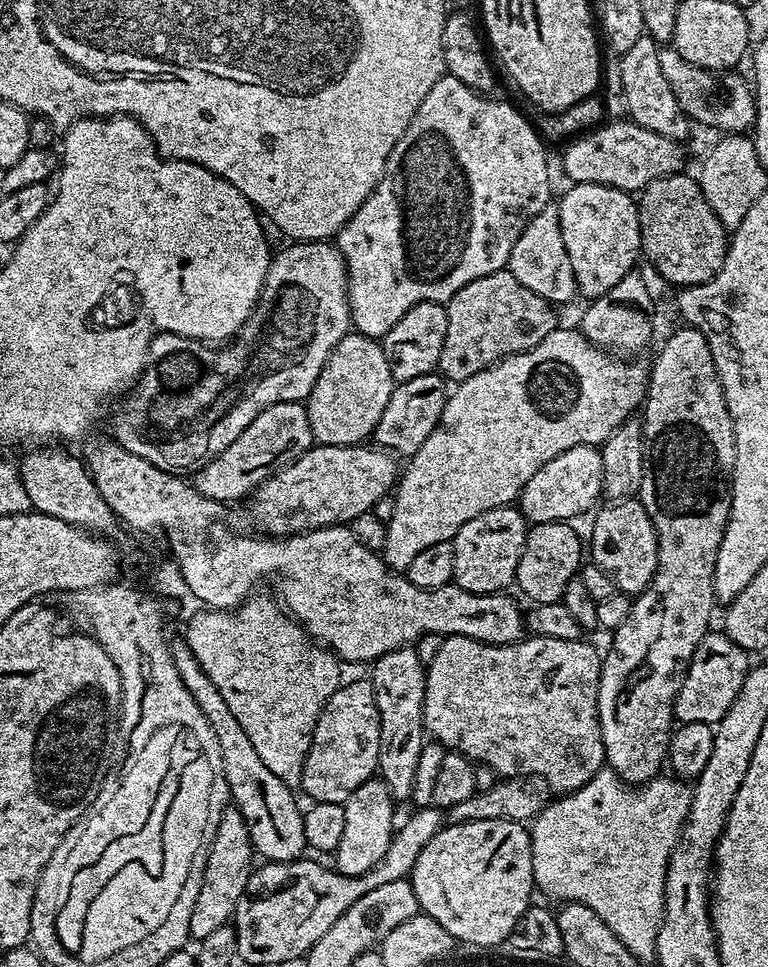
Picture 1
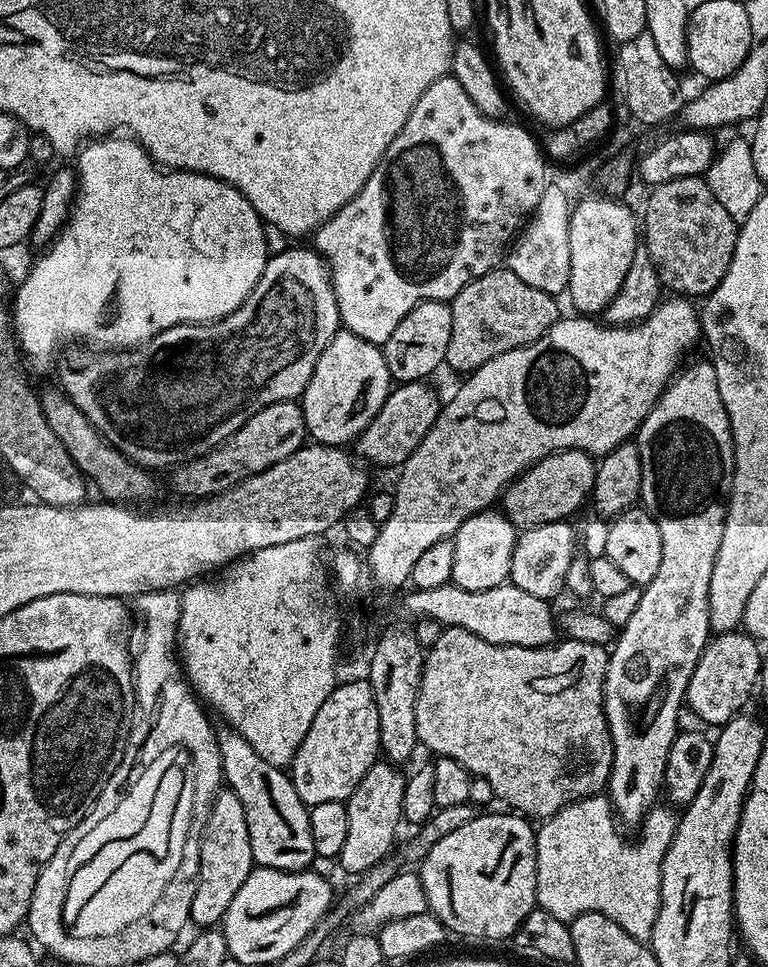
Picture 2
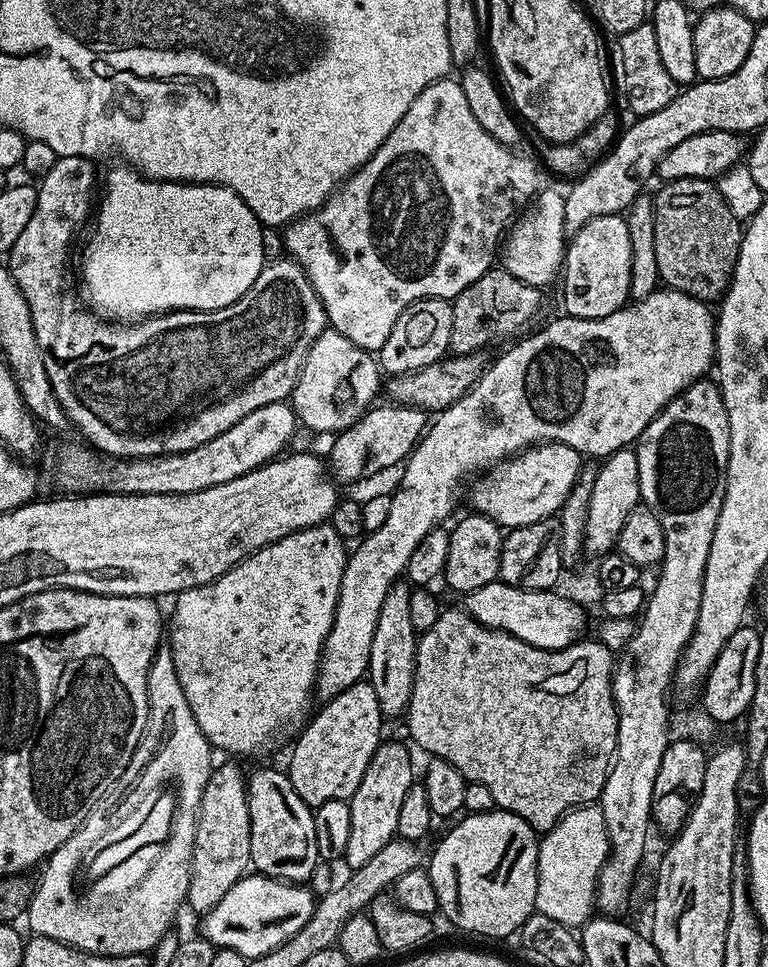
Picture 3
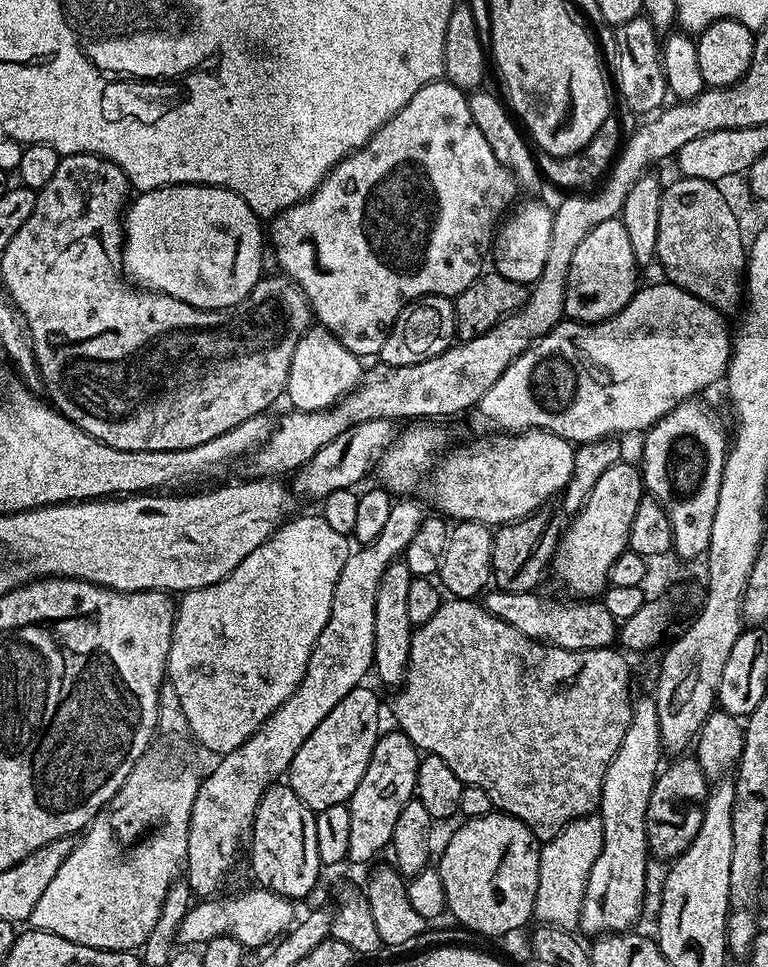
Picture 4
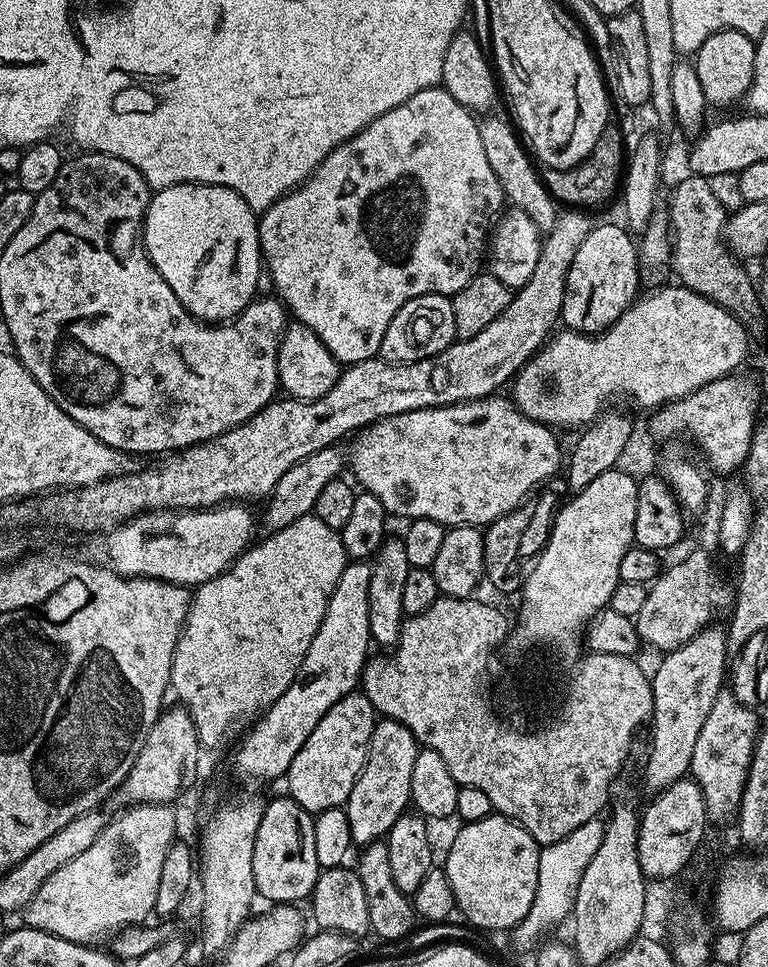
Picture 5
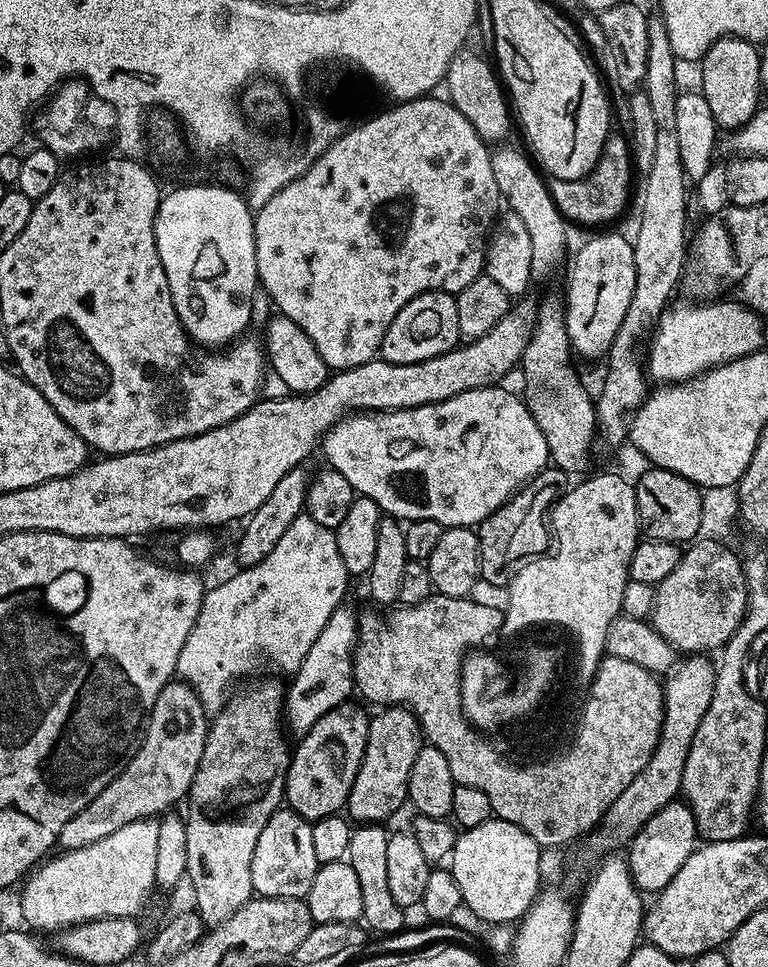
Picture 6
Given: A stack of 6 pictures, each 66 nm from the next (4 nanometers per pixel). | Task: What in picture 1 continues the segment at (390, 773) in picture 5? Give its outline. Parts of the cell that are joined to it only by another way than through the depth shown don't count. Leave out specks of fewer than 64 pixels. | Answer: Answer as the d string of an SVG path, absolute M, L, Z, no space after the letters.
M379 778L362 782L362 786L358 786L358 790L354 790L354 794L350 794L343 805L346 822L342 825L342 842L338 842L334 853L334 867L343 876L366 874L366 870L382 862L382 854L386 854L386 850L392 845L392 833L397 823L397 805L386 782Z

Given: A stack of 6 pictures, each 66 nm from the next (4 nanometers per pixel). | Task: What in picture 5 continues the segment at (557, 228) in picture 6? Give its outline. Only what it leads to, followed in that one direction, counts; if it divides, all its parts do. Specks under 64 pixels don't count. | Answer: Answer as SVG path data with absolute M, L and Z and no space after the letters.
M485 115L479 121L482 146L486 146L486 159L489 160L494 174L500 180L507 203L511 207L520 208L526 214L530 214L530 218L534 218L534 222L540 229L552 229L558 215L558 205L548 192L548 187L544 184L533 157L526 151L517 129L511 123L508 125L502 117L492 115Z

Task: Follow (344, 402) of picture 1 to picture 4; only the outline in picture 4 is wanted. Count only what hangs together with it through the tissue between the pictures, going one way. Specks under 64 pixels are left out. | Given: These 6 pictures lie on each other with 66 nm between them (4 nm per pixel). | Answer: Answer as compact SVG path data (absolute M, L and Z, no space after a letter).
M310 326L300 335L298 346L294 346L294 359L290 362L286 400L297 412L321 412L333 408L343 396L349 396L360 384L366 368L361 357L356 356L330 330Z

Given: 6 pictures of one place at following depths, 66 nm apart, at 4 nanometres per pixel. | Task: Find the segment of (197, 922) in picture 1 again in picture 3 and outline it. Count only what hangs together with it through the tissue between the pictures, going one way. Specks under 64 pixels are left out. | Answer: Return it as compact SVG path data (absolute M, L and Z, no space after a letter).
M232 764L213 767L212 777L202 790L196 816L187 907L192 907L197 914L214 910L214 906L218 906L218 902L222 902L224 895L230 891L230 886L246 875L251 863L250 810L245 773L240 773Z

